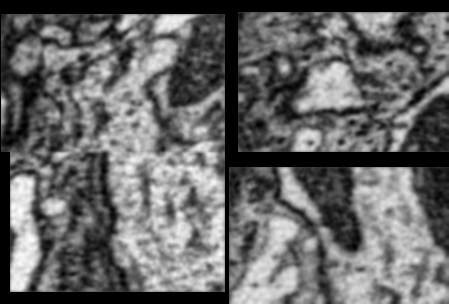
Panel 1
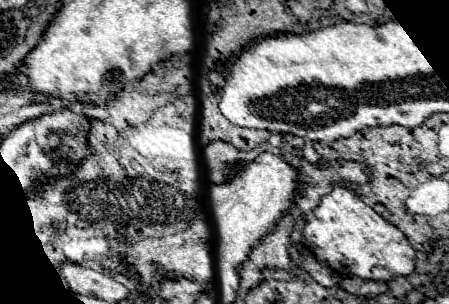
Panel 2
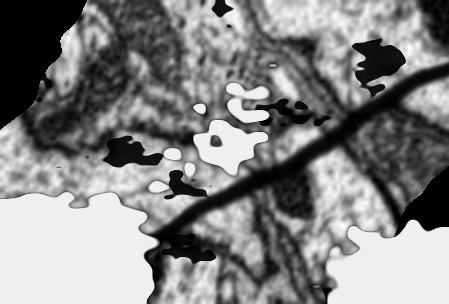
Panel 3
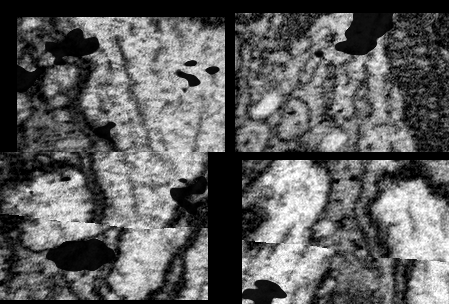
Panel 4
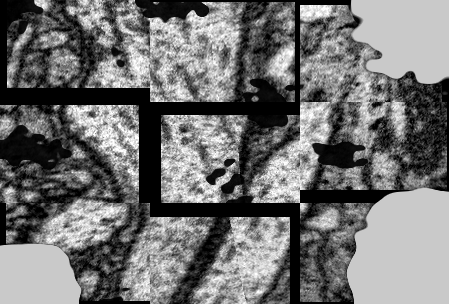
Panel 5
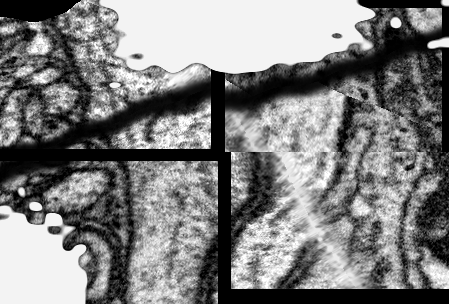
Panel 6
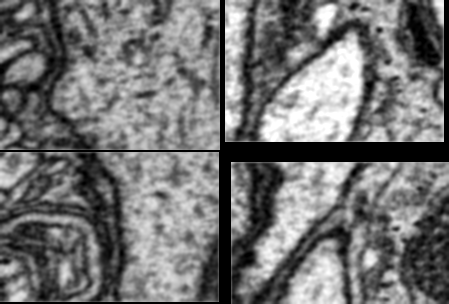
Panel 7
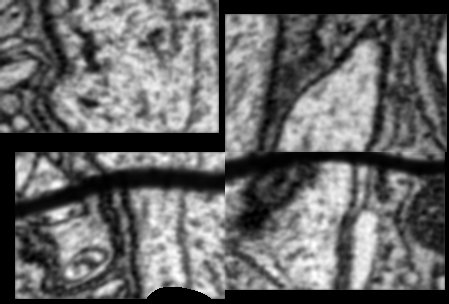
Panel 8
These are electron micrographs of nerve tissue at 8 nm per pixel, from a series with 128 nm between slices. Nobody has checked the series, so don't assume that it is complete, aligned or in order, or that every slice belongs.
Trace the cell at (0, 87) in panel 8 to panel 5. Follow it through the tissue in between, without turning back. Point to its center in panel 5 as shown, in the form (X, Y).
(61, 66)

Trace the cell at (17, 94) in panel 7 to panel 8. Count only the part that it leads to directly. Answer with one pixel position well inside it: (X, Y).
(10, 103)

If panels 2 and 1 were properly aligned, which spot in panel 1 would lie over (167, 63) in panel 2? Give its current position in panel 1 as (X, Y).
(341, 291)

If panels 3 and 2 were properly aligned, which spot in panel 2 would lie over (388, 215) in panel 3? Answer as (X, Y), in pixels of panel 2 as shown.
(353, 25)

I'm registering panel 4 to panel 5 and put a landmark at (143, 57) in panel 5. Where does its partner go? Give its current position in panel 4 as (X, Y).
(141, 69)

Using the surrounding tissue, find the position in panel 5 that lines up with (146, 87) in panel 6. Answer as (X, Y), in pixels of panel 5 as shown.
(139, 53)

